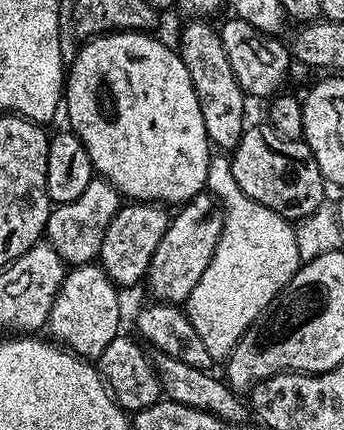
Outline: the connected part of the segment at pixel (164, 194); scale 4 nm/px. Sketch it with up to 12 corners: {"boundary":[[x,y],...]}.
{"boundary":[[85,39],[67,127],[132,202],[205,191],[210,141],[179,51]]}

